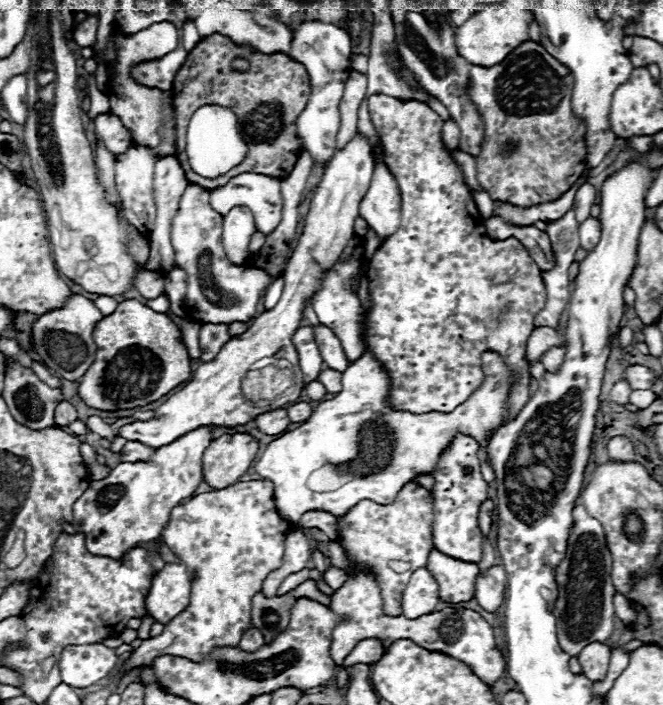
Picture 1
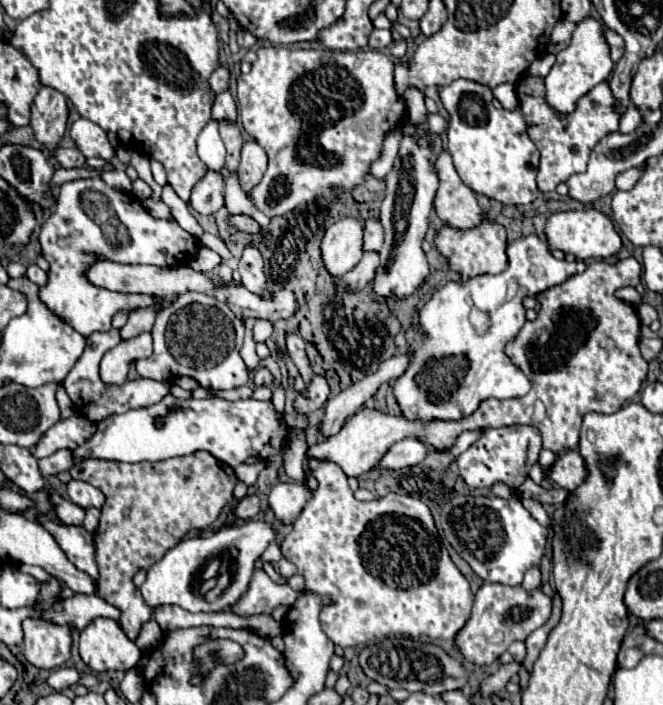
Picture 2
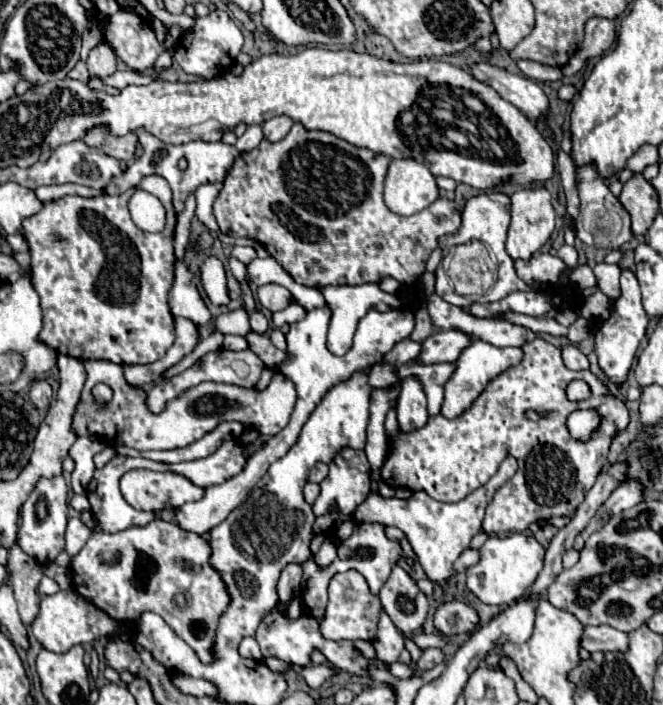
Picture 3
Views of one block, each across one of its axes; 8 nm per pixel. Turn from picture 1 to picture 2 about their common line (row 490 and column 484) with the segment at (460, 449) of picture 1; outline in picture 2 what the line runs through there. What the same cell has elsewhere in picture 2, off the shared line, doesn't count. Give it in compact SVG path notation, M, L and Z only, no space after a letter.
M504 426L504 428L486 428L480 438L456 458L460 476L470 488L492 488L496 482L504 482L510 488L518 488L532 464L538 460L542 448L540 432L534 426Z

